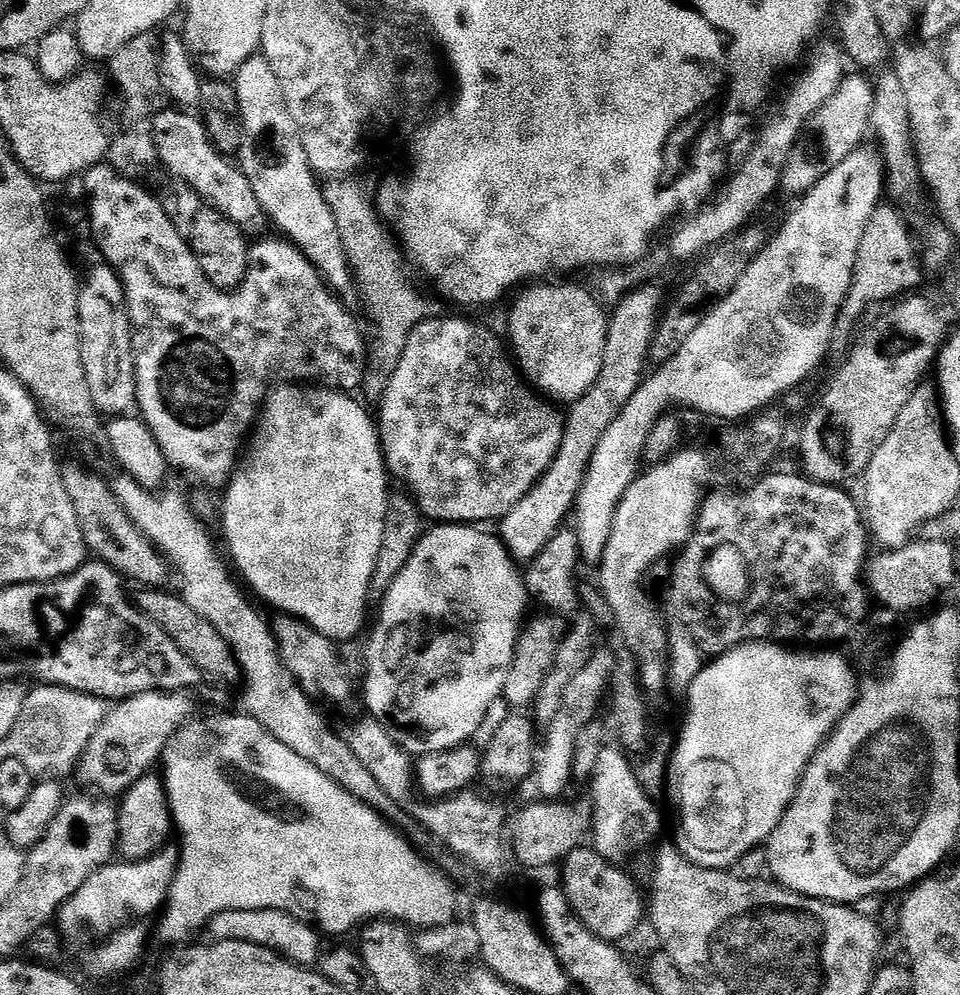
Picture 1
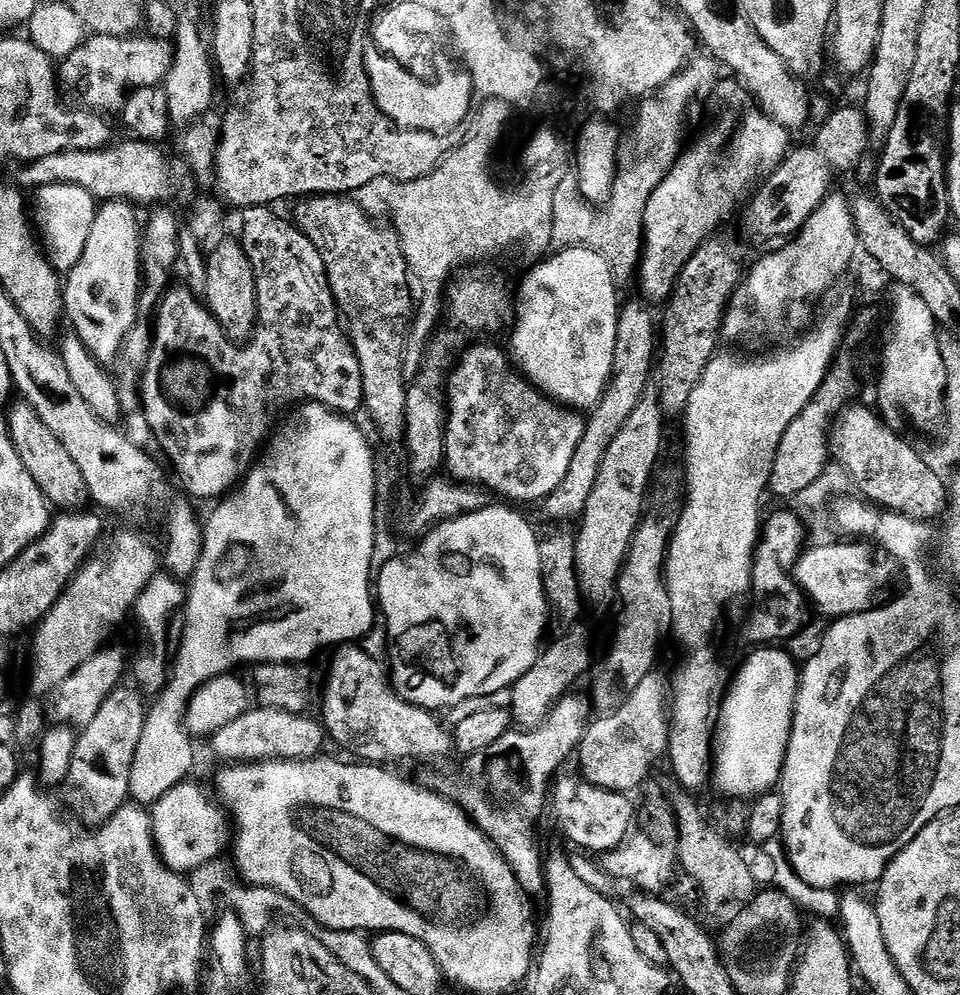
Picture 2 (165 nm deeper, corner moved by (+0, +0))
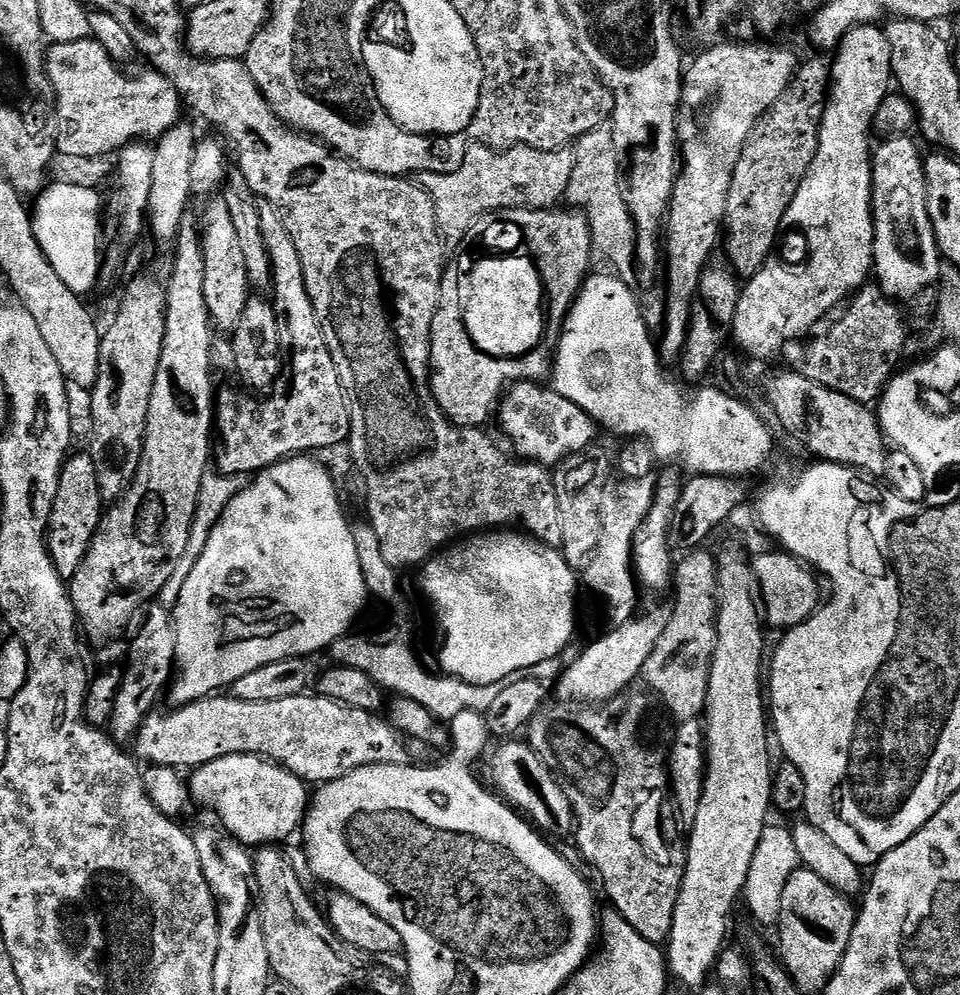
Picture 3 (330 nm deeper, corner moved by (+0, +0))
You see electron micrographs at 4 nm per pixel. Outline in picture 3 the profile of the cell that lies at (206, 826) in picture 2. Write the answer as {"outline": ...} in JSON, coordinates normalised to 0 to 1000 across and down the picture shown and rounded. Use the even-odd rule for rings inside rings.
{"outline":[[[240,758],[223,766],[215,766],[199,777],[198,800],[201,805],[214,808],[225,815],[228,831],[232,832],[243,844],[255,850],[292,850],[295,844],[309,839],[317,825],[323,807],[323,792],[316,784],[302,778],[296,771],[275,763],[274,760],[260,758]]]}

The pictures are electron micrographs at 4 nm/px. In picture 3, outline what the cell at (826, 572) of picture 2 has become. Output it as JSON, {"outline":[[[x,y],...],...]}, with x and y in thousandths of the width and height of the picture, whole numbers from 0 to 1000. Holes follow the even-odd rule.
{"outline":[[[803,553],[786,560],[785,587],[790,592],[790,603],[794,608],[794,619],[799,630],[820,633],[829,631],[850,614],[855,606],[854,591],[847,572],[836,568],[828,559],[822,559],[816,553]]]}

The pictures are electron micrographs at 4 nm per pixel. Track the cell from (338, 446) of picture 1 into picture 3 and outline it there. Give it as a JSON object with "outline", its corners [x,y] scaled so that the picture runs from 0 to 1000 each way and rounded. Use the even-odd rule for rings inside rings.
{"outline":[[[314,456],[310,458],[303,459],[299,462],[291,462],[289,466],[282,466],[281,469],[275,471],[274,474],[266,475],[265,481],[267,482],[253,489],[246,498],[241,499],[234,506],[233,516],[230,517],[229,523],[222,530],[221,535],[218,537],[217,544],[215,545],[214,552],[210,553],[207,561],[200,565],[200,572],[198,573],[198,579],[194,581],[193,588],[190,589],[189,596],[185,597],[185,603],[182,611],[178,612],[177,622],[179,625],[179,633],[183,638],[183,655],[181,658],[181,678],[177,684],[177,695],[179,691],[179,708],[186,710],[190,708],[197,708],[203,704],[209,704],[216,699],[228,696],[230,693],[236,692],[244,685],[248,685],[248,681],[256,681],[256,677],[265,677],[265,673],[269,673],[269,669],[281,669],[281,665],[294,665],[298,661],[306,661],[307,659],[319,659],[322,661],[328,660],[328,655],[345,652],[346,646],[349,643],[355,643],[357,639],[364,638],[372,630],[371,622],[379,615],[379,610],[382,609],[383,603],[385,604],[385,596],[383,594],[383,587],[379,584],[378,573],[374,569],[373,551],[370,549],[369,539],[367,537],[368,530],[363,525],[361,521],[358,520],[358,511],[354,508],[354,498],[350,495],[350,486],[346,483],[346,478],[336,470],[335,467],[321,456]]]}

